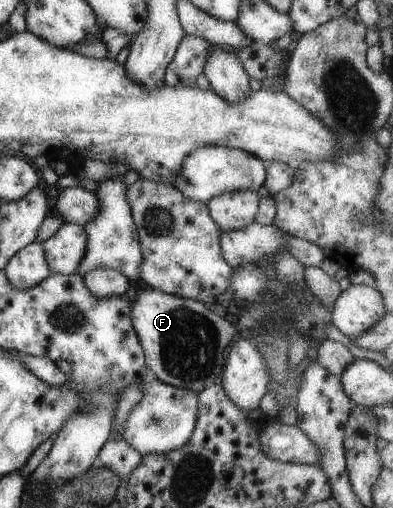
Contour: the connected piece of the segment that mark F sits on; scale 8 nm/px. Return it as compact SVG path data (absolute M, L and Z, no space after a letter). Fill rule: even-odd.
M156 289L138 290L130 302L130 322L138 336L150 377L198 394L221 380L226 346L234 328L214 314L211 305L183 299Z

